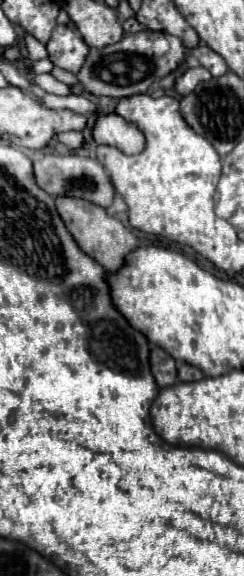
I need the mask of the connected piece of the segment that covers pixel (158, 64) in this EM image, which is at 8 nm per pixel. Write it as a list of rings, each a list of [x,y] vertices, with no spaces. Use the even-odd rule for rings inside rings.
[[[140,31],[134,35],[126,35],[122,37],[122,41],[102,47],[102,49],[90,49],[90,55],[86,57],[84,67],[78,73],[80,83],[84,85],[86,91],[90,91],[92,95],[108,95],[108,97],[130,97],[130,95],[138,95],[138,93],[146,93],[150,83],[164,79],[166,75],[170,75],[172,71],[176,71],[188,55],[194,55],[200,65],[204,69],[208,69],[212,73],[212,77],[222,77],[228,71],[228,65],[224,63],[224,59],[214,53],[208,45],[200,43],[198,47],[186,47],[182,43],[182,39],[174,37],[174,35],[164,35],[164,39],[170,43],[168,53],[164,53],[162,57],[156,57],[152,51],[152,41],[158,37],[156,31]]]

